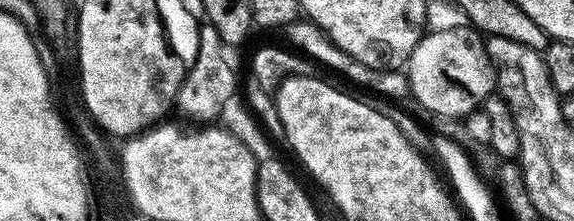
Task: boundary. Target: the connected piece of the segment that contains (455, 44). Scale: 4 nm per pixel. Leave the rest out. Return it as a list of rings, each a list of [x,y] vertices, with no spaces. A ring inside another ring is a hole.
[[[464,26],[430,30],[421,36],[409,58],[407,76],[412,98],[417,98],[418,105],[430,116],[464,119],[476,112],[488,95],[494,94],[497,73],[485,48],[486,40],[482,32]]]

